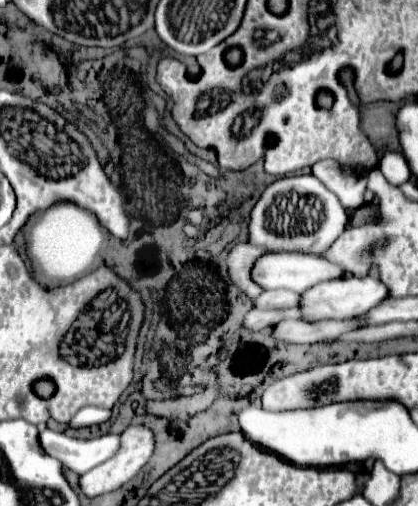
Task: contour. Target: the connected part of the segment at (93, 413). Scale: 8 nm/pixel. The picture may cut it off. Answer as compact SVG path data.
M83 407L69 423L70 428L79 429L89 427L89 425L99 425L105 423L111 417L111 409L101 409L101 407Z

